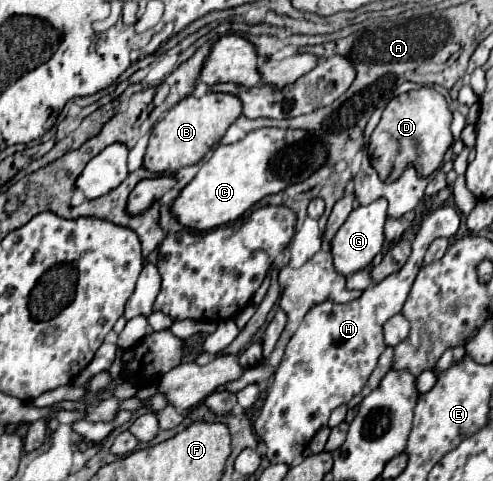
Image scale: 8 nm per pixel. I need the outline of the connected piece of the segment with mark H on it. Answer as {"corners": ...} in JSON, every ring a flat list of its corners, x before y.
{"corners":[[454,206,436,208,420,222,412,240,412,254,400,272,388,276,380,284,368,286,362,296,352,302,334,304,326,300,310,308,302,328,286,346,282,364,274,374,274,384,268,390,260,416,254,424,258,438,268,446,266,458,270,464,296,462,308,448,312,436,328,424,330,412,342,404,348,404,364,388,368,376,376,368,380,354,386,348,382,326,402,310,414,276,422,266,426,248,440,236,454,236,458,226,460,214]]}

